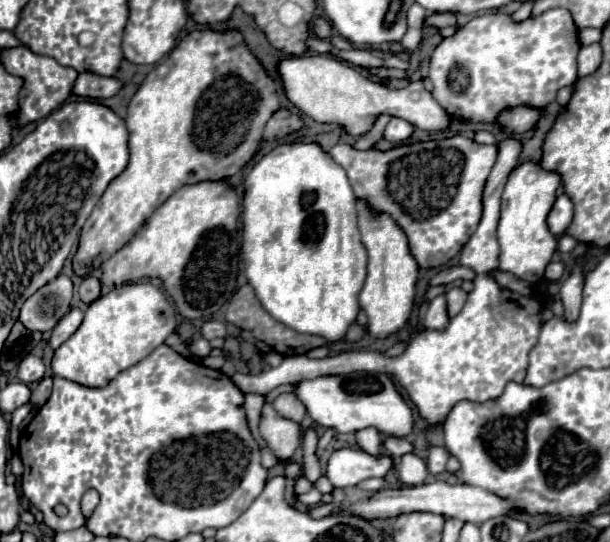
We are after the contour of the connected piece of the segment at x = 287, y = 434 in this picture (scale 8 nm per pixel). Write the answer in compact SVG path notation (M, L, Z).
M265 403L263 407L259 431L263 439L269 443L269 447L273 449L273 453L281 459L289 459L295 453L295 449L301 443L301 433L303 433L299 423L281 417L269 403Z

